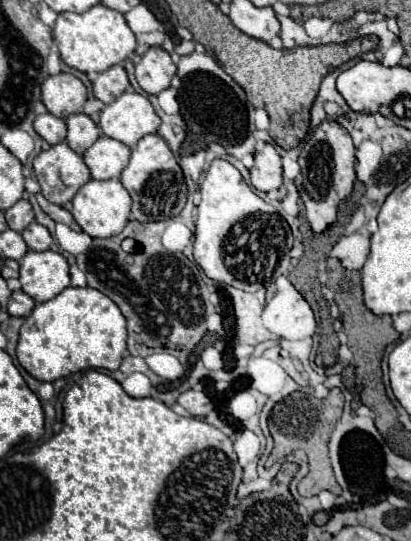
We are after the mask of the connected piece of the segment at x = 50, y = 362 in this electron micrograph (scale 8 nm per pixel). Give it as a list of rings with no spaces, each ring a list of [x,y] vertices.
[[[66,288],[56,298],[36,304],[20,328],[16,356],[20,366],[42,382],[54,382],[80,370],[118,370],[126,348],[126,318],[120,308],[94,288]]]

